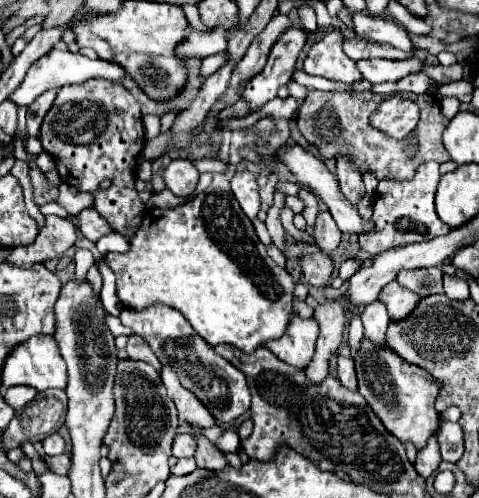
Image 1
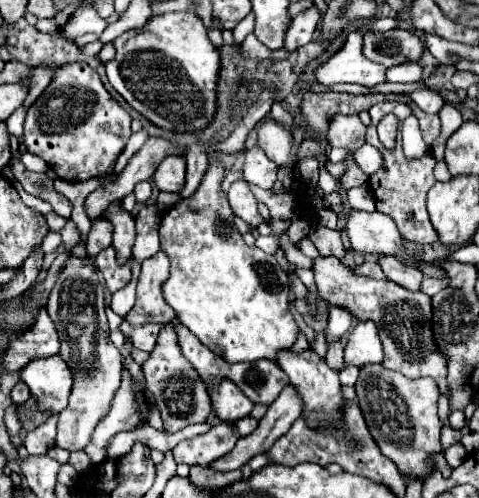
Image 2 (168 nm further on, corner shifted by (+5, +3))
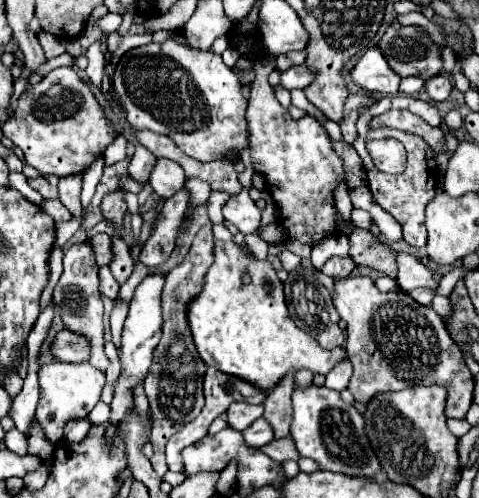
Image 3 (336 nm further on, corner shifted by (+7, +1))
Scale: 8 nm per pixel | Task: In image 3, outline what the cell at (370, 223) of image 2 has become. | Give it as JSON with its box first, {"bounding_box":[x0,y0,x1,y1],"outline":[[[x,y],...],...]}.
{"bounding_box":[396,251,438,293],"outline":[[[402,251],[396,253],[396,259],[398,259],[398,283],[406,293],[416,287],[428,287],[428,289],[436,291],[438,281],[418,259],[414,259],[412,255],[402,253]]]}

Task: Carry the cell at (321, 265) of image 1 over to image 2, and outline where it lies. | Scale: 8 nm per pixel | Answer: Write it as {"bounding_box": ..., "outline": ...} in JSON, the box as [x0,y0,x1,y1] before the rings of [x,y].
{"bounding_box":[312,257,448,395],"outline":[[[316,257],[312,265],[314,281],[320,291],[320,297],[330,305],[346,307],[356,319],[372,319],[374,323],[382,323],[380,337],[384,343],[384,365],[388,369],[400,371],[402,375],[416,377],[432,377],[440,391],[448,395],[446,383],[446,359],[438,353],[432,339],[432,317],[430,317],[430,297],[426,293],[412,293],[404,287],[396,285],[388,279],[372,279],[358,277],[350,267],[342,265],[334,257]]]}

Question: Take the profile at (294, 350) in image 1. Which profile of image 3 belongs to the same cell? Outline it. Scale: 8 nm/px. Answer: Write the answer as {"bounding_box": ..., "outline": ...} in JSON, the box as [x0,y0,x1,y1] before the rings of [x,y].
{"bounding_box":[290,385,380,477],"outline":[[[310,385],[308,389],[294,391],[292,405],[294,419],[290,435],[302,457],[314,459],[322,471],[334,471],[352,477],[374,477],[380,471],[378,457],[370,447],[368,435],[364,433],[362,415],[350,405],[344,405],[340,393]]]}

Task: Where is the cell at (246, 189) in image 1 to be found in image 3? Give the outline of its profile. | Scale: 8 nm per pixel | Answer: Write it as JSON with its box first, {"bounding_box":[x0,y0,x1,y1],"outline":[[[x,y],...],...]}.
{"bounding_box":[222,191,260,235],"outline":[[[240,191],[238,195],[234,195],[222,209],[224,219],[232,225],[238,227],[240,233],[248,235],[258,231],[260,227],[260,209],[254,205],[254,201],[250,199],[250,195],[246,191]]]}

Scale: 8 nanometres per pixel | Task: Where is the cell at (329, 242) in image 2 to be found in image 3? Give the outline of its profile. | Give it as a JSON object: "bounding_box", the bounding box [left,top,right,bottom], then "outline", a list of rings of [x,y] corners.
{"bounding_box":[322,257,358,281],"outline":[[[332,257],[326,261],[326,265],[322,267],[322,273],[332,277],[336,281],[336,277],[350,277],[350,273],[356,269],[358,265],[352,259],[342,259],[342,257]]]}

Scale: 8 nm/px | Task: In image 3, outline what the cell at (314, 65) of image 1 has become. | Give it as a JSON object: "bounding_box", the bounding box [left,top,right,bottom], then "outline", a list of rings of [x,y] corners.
{"bounding_box":[350,47,400,95],"outline":[[[378,47],[368,49],[360,57],[350,77],[362,89],[372,91],[372,93],[382,93],[382,95],[396,95],[400,87],[400,77],[390,69],[390,65],[386,63]]]}

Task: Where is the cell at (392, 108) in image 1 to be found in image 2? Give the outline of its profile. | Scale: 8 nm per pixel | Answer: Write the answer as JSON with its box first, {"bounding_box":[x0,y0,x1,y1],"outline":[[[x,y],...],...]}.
{"bounding_box":[366,101,438,243],"outline":[[[382,101],[382,103],[376,103],[370,107],[370,117],[372,117],[372,123],[368,127],[368,133],[366,133],[366,143],[378,147],[382,153],[384,153],[384,165],[380,171],[376,171],[374,175],[370,175],[368,183],[372,187],[372,193],[374,193],[374,199],[376,199],[376,209],[380,213],[386,213],[394,219],[396,227],[400,229],[400,235],[406,239],[406,241],[412,241],[412,243],[436,243],[438,241],[438,233],[434,231],[432,223],[430,223],[430,217],[428,217],[428,211],[426,211],[426,193],[428,189],[436,183],[434,179],[434,165],[436,165],[436,159],[434,155],[424,155],[420,159],[414,159],[414,161],[408,161],[404,155],[402,155],[402,136],[398,133],[396,139],[396,145],[392,151],[388,151],[378,135],[376,135],[376,125],[378,121],[386,115],[386,113],[394,113],[400,124],[408,117],[412,115],[410,107],[406,103],[400,103],[400,101]]]}

